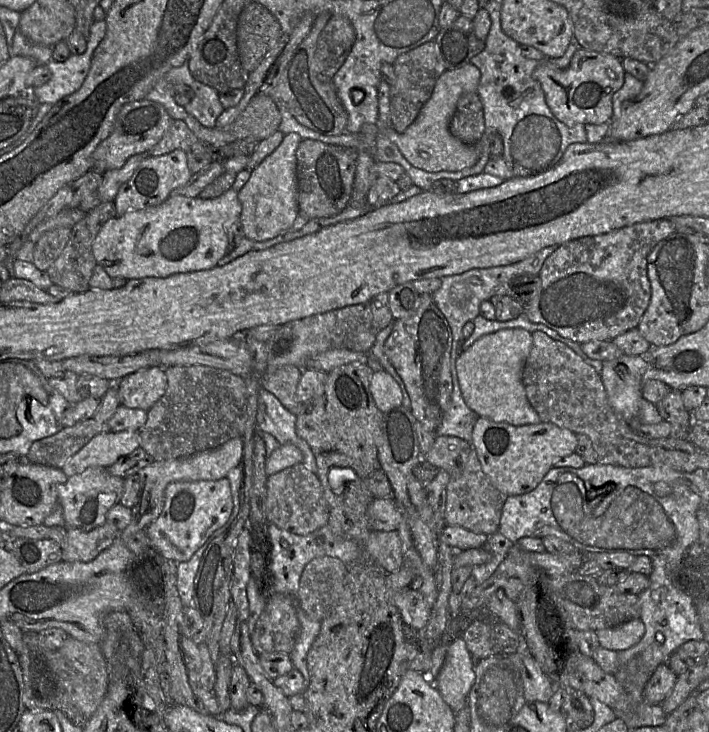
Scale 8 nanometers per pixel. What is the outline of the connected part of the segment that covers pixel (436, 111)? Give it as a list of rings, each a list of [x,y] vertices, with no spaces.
[[[472,64],[446,70],[436,81],[431,97],[416,120],[403,133],[398,133],[392,126],[381,128],[380,122],[377,122],[379,132],[383,132],[399,148],[412,166],[426,172],[457,172],[474,166],[480,155],[477,145],[461,142],[450,133],[449,125],[459,98],[465,93],[477,92],[480,78],[480,70]]]

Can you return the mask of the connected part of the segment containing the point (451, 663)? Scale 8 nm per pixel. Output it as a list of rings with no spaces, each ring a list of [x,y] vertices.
[[[462,636],[447,647],[445,662],[434,679],[443,700],[456,713],[467,706],[467,697],[475,681],[475,660]]]

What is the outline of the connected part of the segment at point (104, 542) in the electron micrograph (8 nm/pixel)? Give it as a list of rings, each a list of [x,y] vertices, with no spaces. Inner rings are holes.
[[[107,522],[90,531],[67,528],[67,542],[62,560],[90,562],[109,548],[118,536],[119,531]]]

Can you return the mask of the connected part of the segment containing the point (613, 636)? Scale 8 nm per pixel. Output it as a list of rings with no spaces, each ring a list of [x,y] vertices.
[[[641,618],[596,631],[600,647],[612,651],[623,651],[635,646],[644,634],[645,625]]]

